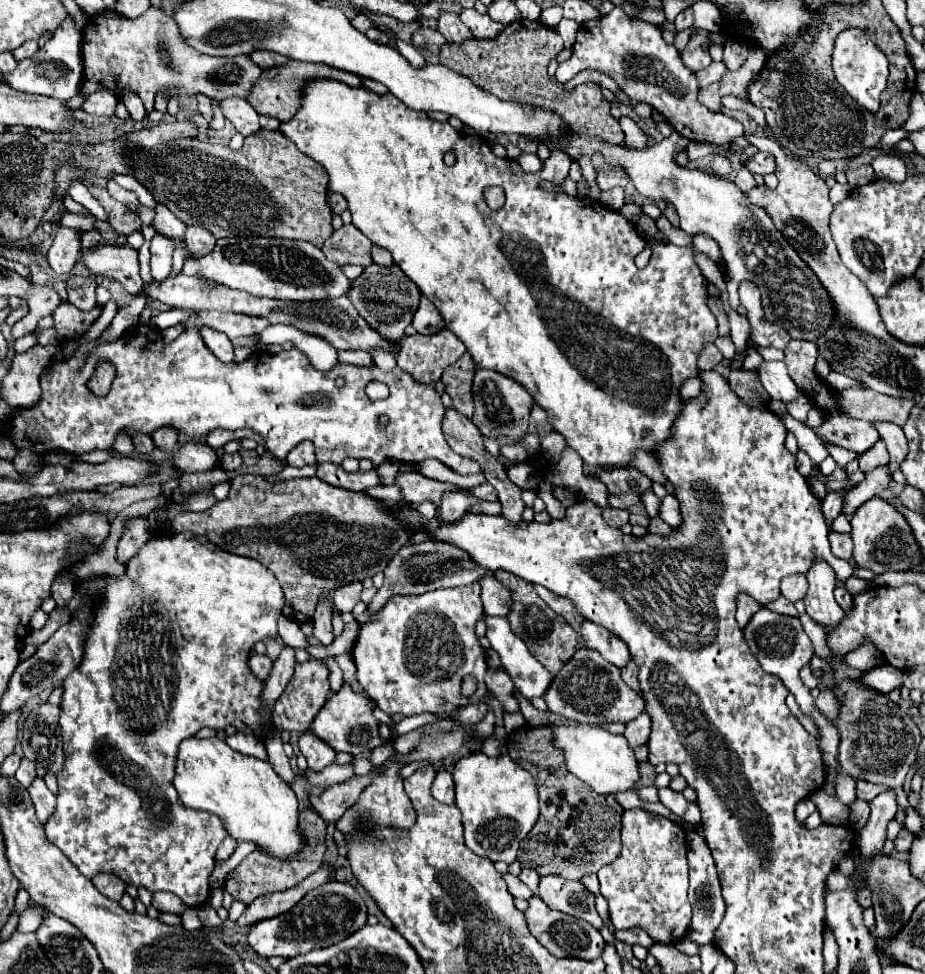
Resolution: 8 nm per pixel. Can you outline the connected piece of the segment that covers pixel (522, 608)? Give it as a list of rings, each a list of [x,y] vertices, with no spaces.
[[[496,571],[494,577],[512,591],[512,607],[508,613],[508,621],[512,625],[512,631],[526,643],[528,651],[550,671],[550,673],[558,673],[564,663],[574,655],[576,647],[578,647],[578,635],[572,627],[568,627],[568,623],[554,613],[534,591],[532,583],[526,583],[526,579],[520,579],[514,573],[508,571]]]

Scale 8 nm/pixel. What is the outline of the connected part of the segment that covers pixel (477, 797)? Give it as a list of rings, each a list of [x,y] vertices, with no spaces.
[[[484,753],[460,759],[452,769],[452,777],[456,807],[462,813],[466,847],[490,861],[514,863],[520,841],[530,833],[538,819],[538,791],[534,777],[508,755],[488,757]]]

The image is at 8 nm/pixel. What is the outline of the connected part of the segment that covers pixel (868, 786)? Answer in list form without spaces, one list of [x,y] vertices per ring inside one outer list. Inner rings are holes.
[[[858,779],[856,781],[856,795],[862,799],[862,801],[872,801],[878,793],[884,793],[888,791],[888,787],[884,785],[874,785],[870,781],[864,781],[864,779]]]

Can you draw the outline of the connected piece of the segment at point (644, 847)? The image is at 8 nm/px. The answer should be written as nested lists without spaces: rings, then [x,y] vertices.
[[[644,809],[622,813],[622,851],[598,871],[600,893],[610,905],[610,917],[616,931],[640,927],[656,943],[676,943],[690,925],[688,903],[688,863],[686,831],[660,815]]]

